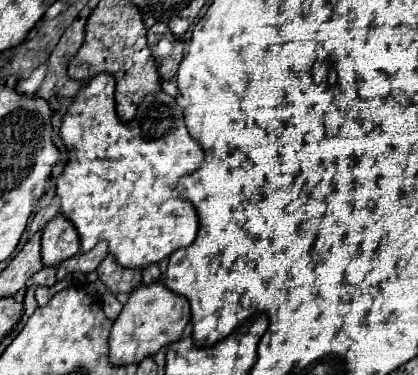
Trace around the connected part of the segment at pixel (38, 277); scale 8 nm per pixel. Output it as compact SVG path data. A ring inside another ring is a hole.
M42 268L42 270L38 270L34 276L32 276L32 282L36 284L36 286L54 286L54 282L56 282L56 268Z

